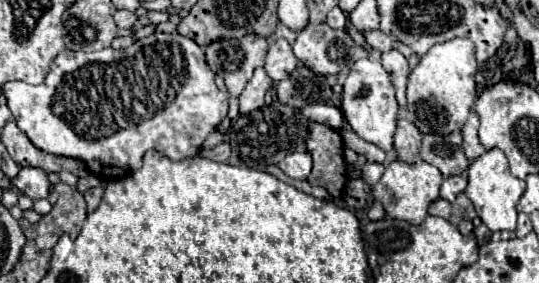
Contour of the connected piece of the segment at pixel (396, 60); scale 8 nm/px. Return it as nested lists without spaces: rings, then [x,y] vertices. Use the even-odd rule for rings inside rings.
[[[392,48],[390,52],[384,52],[380,58],[384,70],[392,76],[392,84],[396,88],[396,98],[402,108],[406,108],[406,80],[408,80],[408,60]]]

